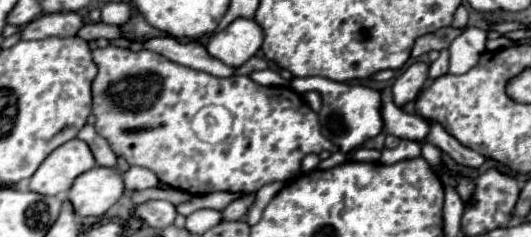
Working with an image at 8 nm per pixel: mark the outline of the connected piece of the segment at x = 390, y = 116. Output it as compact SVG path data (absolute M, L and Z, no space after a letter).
M383 90L381 114L385 122L385 132L389 134L395 134L407 140L417 140L417 142L429 134L429 122L419 116L405 114L401 108L397 108L391 100L391 90Z

